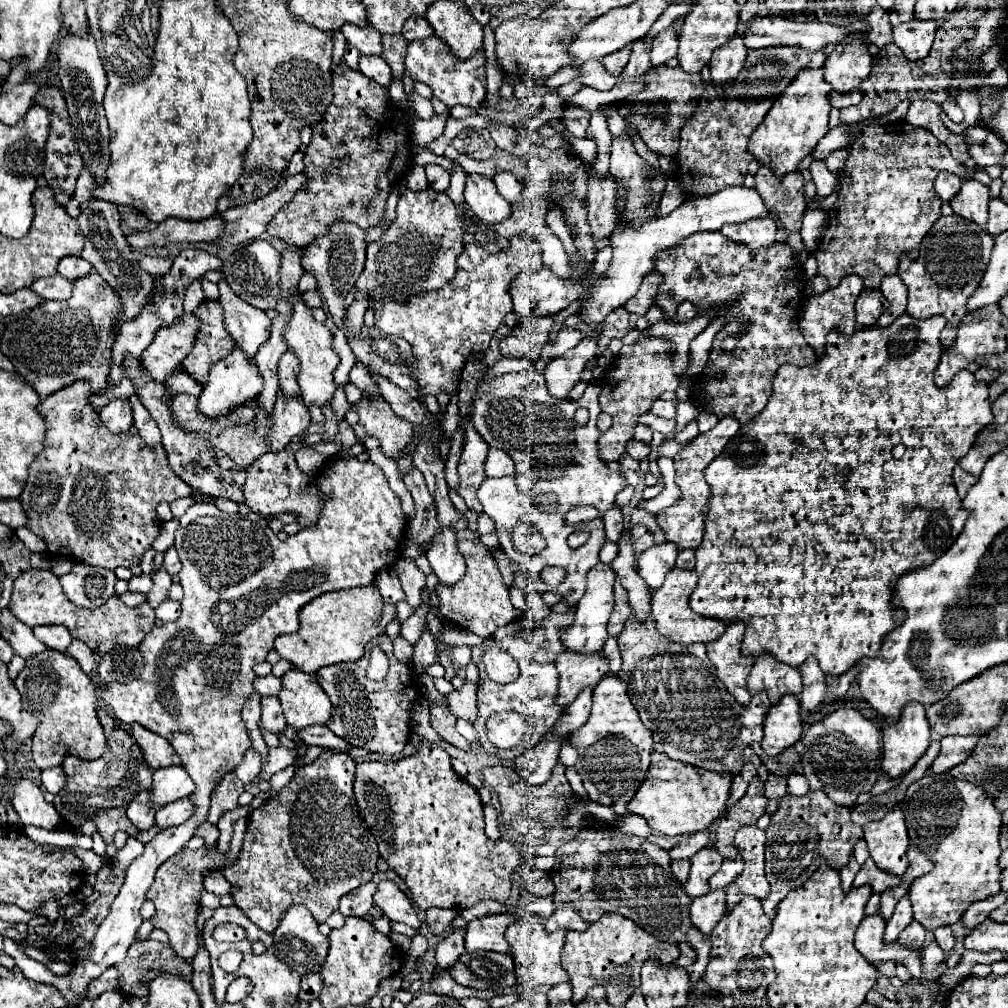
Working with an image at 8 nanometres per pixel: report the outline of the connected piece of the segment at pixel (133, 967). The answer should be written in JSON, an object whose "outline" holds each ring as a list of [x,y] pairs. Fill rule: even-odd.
{"outline":[[[138,941],[134,943],[126,959],[116,965],[120,973],[120,989],[128,995],[138,995],[146,1001],[148,985],[138,987],[140,981],[152,981],[160,973],[174,973],[184,979],[192,977],[192,967],[186,959],[180,959],[170,945],[158,941]]]}

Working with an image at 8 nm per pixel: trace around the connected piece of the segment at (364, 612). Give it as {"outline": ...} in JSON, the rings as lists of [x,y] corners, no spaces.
{"outline":[[[374,585],[324,593],[300,609],[300,629],[294,635],[280,635],[274,649],[282,655],[282,659],[290,661],[298,669],[316,673],[326,665],[360,659],[364,655],[364,647],[376,635],[384,633],[388,621],[394,617],[396,609],[384,603]]]}

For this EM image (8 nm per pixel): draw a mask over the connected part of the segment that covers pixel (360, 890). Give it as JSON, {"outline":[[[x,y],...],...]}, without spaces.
{"outline":[[[364,883],[364,885],[356,887],[356,891],[344,895],[340,899],[340,913],[344,917],[348,917],[348,915],[364,917],[370,911],[370,907],[374,905],[374,901],[372,901],[374,893],[376,893],[376,885],[374,883]]]}

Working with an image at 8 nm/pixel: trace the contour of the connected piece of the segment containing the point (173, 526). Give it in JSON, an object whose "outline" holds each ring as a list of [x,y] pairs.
{"outline":[[[170,519],[166,523],[162,523],[162,531],[156,537],[156,541],[152,543],[152,547],[156,551],[166,551],[172,543],[174,543],[174,531],[178,529],[178,519]]]}

